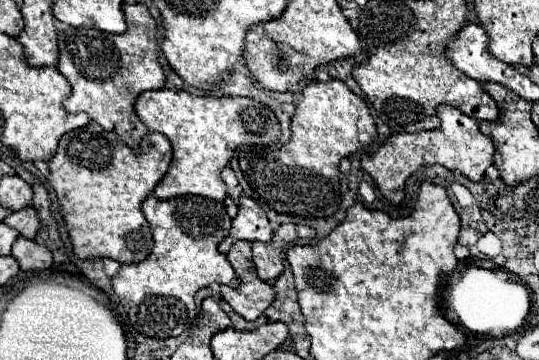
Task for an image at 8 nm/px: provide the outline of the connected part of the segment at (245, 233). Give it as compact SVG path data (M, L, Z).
M241 195L239 211L231 219L229 235L219 243L219 251L227 253L227 249L233 245L233 241L239 241L239 239L245 239L249 243L253 243L253 241L269 243L271 237L273 237L273 229L269 225L265 211L257 205L257 201L253 201L247 195Z

